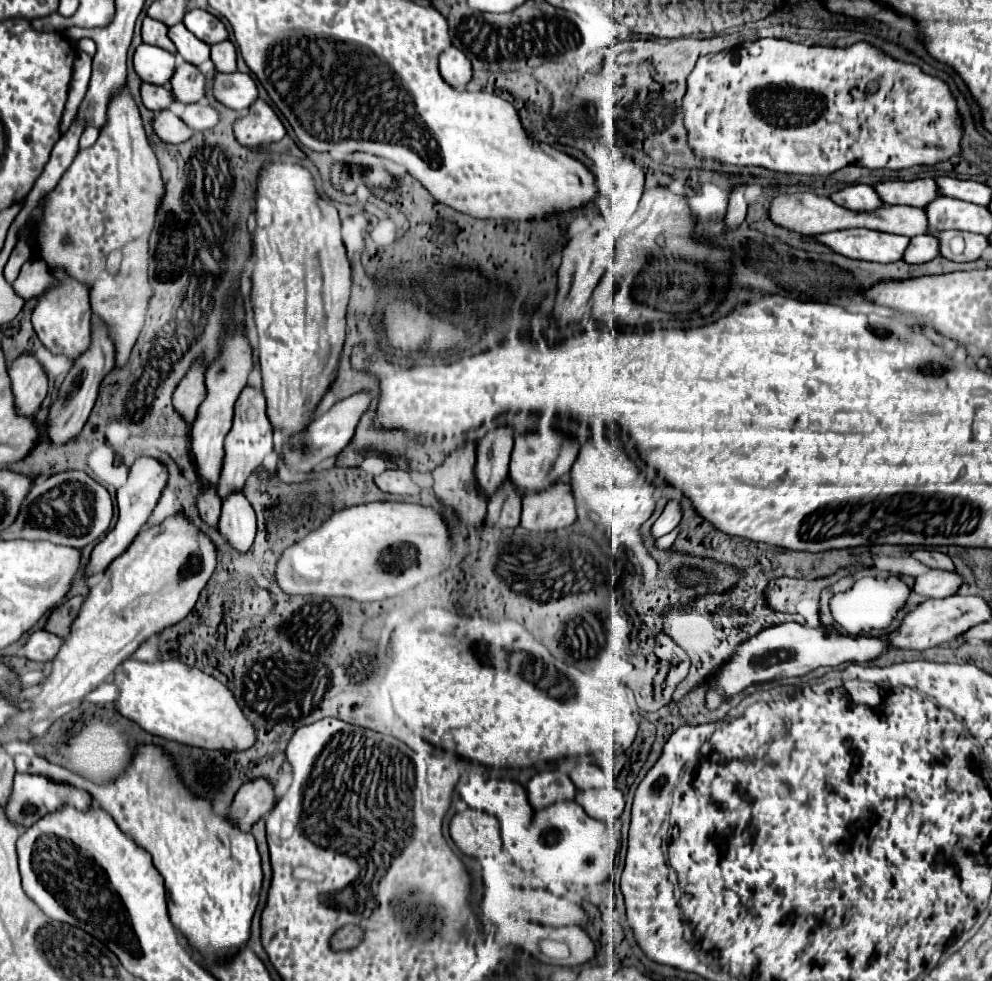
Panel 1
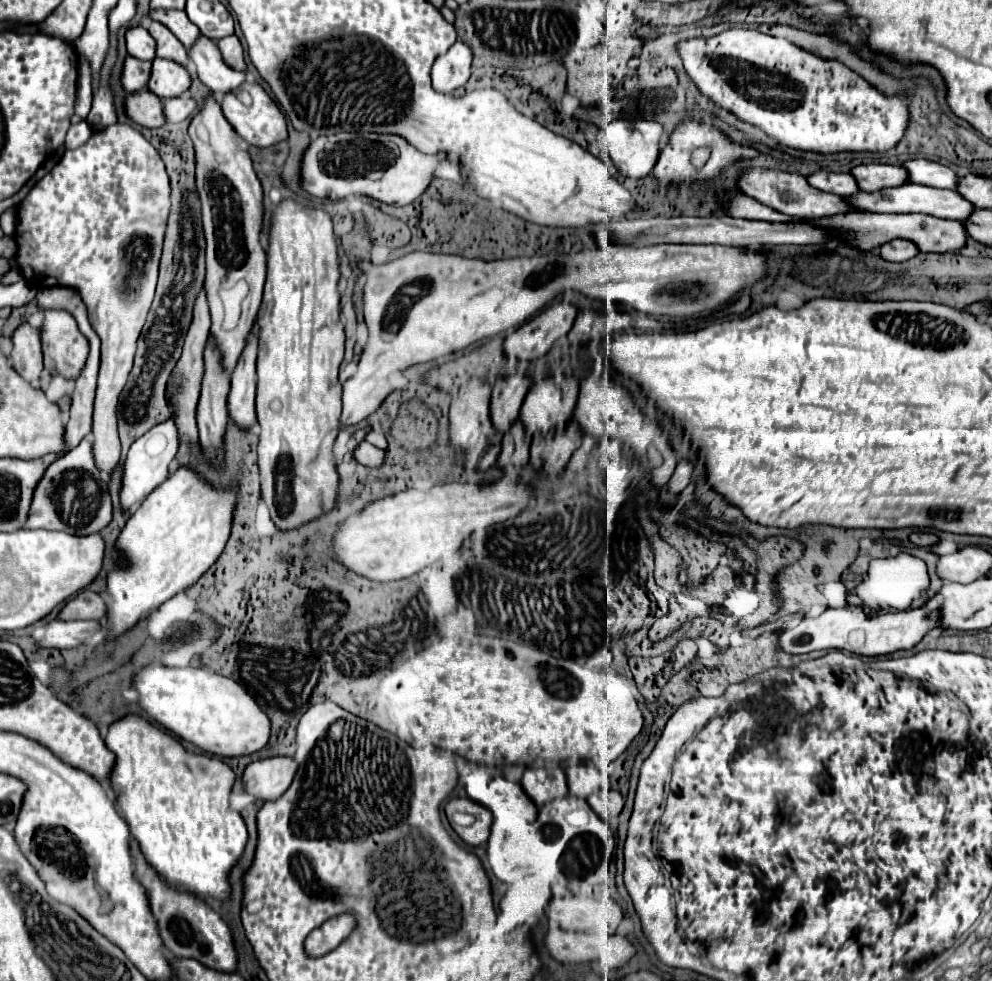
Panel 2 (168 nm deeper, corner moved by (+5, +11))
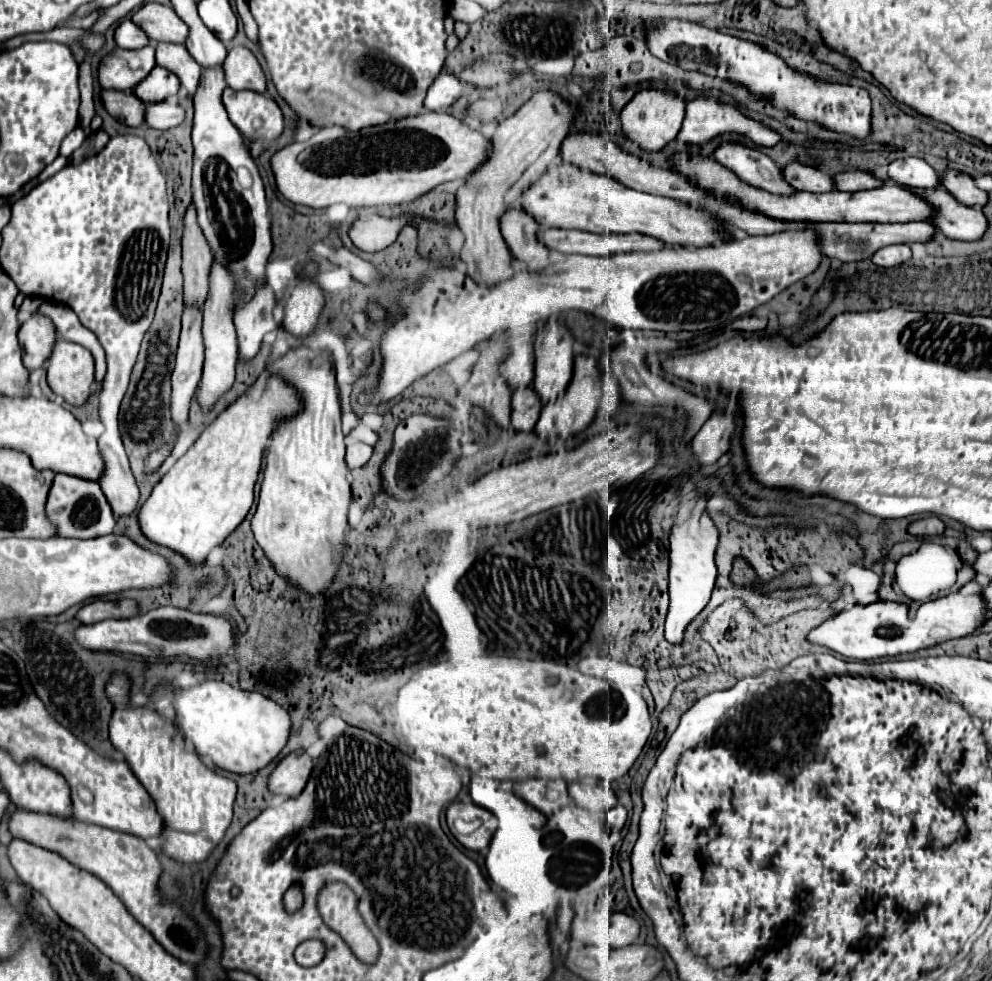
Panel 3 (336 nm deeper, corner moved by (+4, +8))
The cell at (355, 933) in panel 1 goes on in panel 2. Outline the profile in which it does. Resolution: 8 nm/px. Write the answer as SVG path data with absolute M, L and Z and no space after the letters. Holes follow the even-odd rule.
M339 914L329 918L323 926L315 928L309 936L307 936L307 952L309 956L323 956L327 952L331 952L333 948L337 948L341 944L341 940L345 940L345 936L349 936L355 930L355 918L351 914Z

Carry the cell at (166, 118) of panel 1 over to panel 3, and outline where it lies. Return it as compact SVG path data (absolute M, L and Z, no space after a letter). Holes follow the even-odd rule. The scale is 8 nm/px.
M102 91L100 93L102 103L106 111L118 119L120 123L126 123L128 127L138 127L144 125L144 103L136 99L134 93L124 93L124 91Z

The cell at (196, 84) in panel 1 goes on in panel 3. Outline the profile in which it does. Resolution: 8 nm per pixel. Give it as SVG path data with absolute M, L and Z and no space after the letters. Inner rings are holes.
M154 67L154 71L150 71L150 75L142 83L138 83L138 87L134 87L132 93L144 103L158 103L168 95L176 95L178 89L180 83L176 75L162 67Z

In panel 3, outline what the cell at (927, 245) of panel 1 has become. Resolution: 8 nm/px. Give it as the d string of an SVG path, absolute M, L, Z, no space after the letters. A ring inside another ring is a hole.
M906 243L904 245L888 245L874 253L872 263L878 267L896 267L896 265L908 261L910 257L912 257L912 251Z

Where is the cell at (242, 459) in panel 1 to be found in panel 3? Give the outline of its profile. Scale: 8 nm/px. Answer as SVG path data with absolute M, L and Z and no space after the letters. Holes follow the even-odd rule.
M262 283L256 287L250 301L242 301L236 305L234 311L234 325L238 333L238 351L242 357L250 359L258 353L262 337L276 329L274 321L274 305L276 297L274 291L268 287L268 283Z

